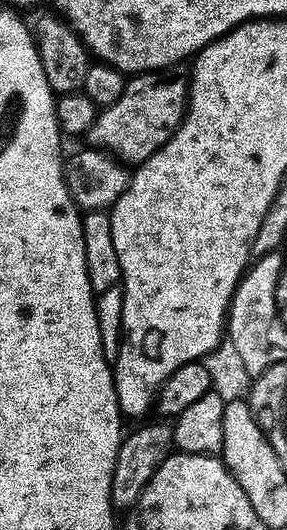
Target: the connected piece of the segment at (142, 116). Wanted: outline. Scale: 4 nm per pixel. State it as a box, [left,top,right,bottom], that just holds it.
[85,67,191,166]

